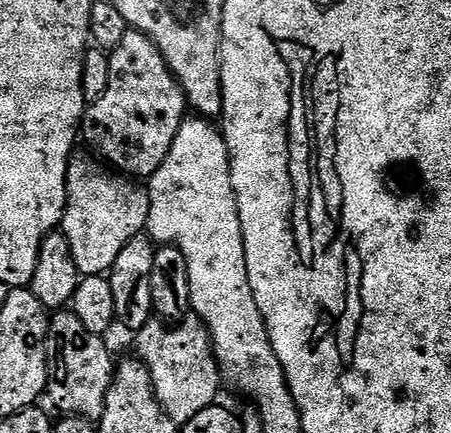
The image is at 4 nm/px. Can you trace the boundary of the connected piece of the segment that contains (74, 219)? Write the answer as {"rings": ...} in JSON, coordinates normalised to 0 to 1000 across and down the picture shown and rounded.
{"rings":[[[166,342],[157,353],[146,388],[146,490],[133,533],[160,570],[160,598],[182,640],[242,633],[257,589],[275,580],[275,561],[322,531],[333,448],[306,427],[220,376],[188,342]]]}

